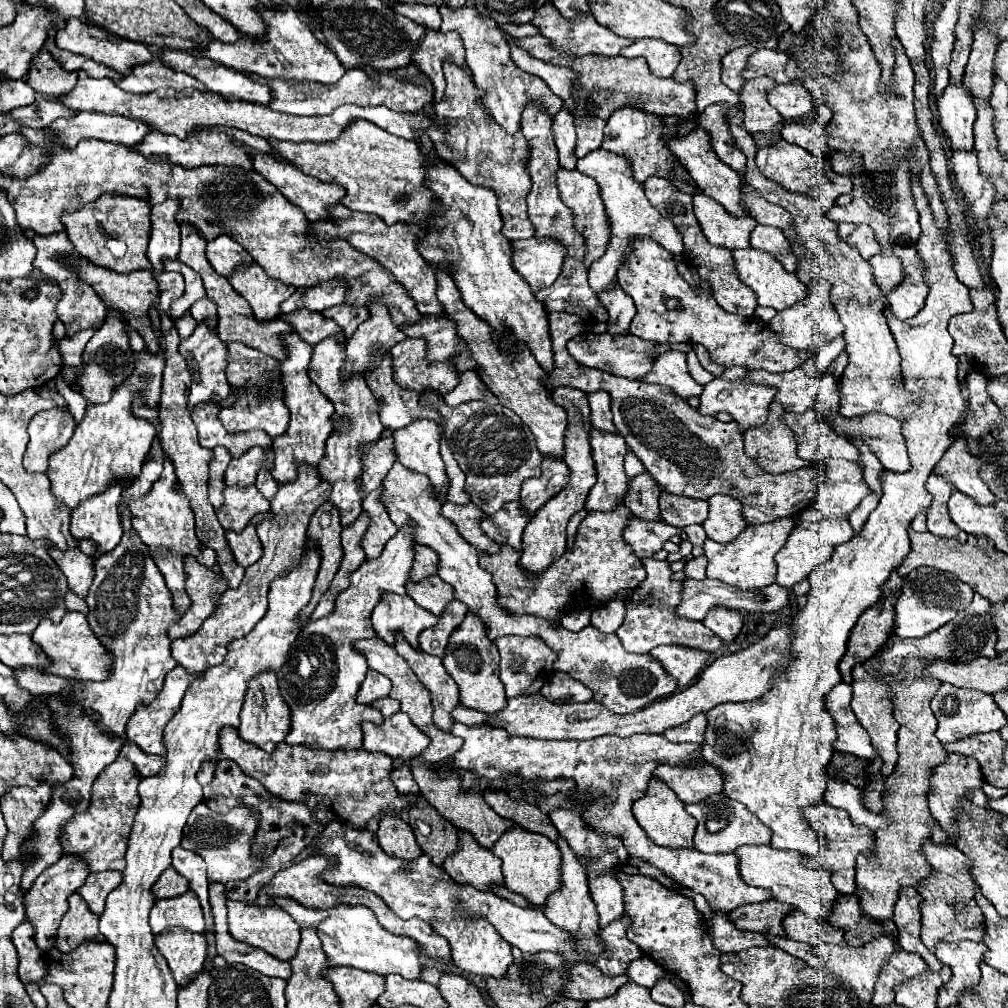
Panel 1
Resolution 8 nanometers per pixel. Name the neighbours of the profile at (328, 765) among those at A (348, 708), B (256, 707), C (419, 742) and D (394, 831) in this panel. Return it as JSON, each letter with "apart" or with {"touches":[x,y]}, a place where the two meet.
{"A":{"touches":[321,749]},"B":{"touches":[256,745]},"C":{"touches":[381,752]},"D":{"touches":[388,815]}}

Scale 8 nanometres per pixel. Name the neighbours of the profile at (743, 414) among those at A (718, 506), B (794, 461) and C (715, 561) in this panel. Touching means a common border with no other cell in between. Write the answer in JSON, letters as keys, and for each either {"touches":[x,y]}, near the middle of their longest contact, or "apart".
{"A":"apart","B":{"touches":[761,423]},"C":"apart"}

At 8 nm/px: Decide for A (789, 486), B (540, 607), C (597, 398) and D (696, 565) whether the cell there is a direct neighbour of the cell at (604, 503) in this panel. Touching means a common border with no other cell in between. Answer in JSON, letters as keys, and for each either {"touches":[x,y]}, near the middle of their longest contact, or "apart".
{"A":{"touches":[623,438]},"B":{"touches":[606,511]},"C":{"touches":[604,431]},"D":"apart"}

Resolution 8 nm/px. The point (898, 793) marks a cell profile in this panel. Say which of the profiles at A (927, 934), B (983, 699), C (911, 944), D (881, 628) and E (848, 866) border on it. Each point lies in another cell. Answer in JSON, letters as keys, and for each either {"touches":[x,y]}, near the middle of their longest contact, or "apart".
{"A":{"touches":[926,861]},"B":{"touches":[935,717]},"C":{"touches":[898,898]},"D":{"touches":[881,649]},"E":{"touches":[863,858]}}

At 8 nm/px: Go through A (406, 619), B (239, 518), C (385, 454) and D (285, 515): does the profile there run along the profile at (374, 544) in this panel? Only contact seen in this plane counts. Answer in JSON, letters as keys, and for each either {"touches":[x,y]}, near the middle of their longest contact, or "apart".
{"A":"apart","B":"apart","C":{"touches":[372,490]},"D":"apart"}

